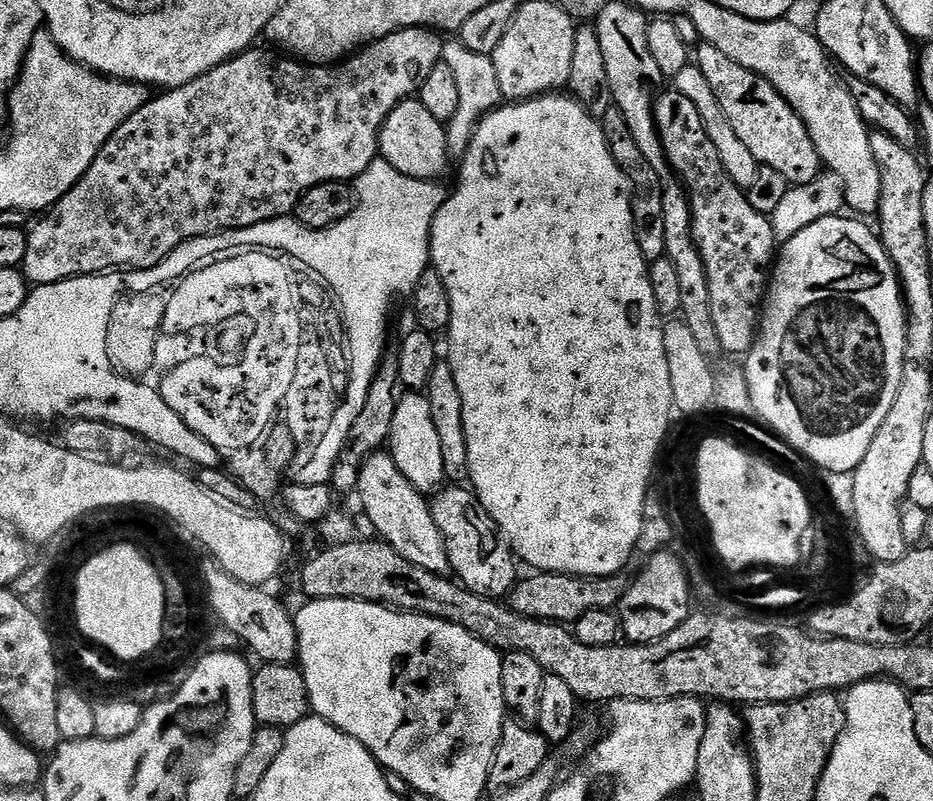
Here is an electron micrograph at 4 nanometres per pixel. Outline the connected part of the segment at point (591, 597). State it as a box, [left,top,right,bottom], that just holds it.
[510,572,629,625]

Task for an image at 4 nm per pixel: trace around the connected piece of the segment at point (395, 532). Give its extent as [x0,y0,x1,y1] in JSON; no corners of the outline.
[356,451,452,576]

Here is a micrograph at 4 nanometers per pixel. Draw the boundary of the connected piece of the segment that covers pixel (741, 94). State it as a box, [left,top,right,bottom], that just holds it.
[694,42,822,186]

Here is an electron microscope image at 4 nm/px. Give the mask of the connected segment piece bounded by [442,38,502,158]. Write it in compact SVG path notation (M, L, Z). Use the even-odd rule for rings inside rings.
M456 38L449 39L445 43L442 63L450 66L450 70L454 70L454 79L458 82L458 110L454 118L446 124L448 155L452 158L463 158L481 120L495 108L501 107L502 97L498 86L498 74L494 71L491 56L474 54L474 50L466 50L466 46Z

